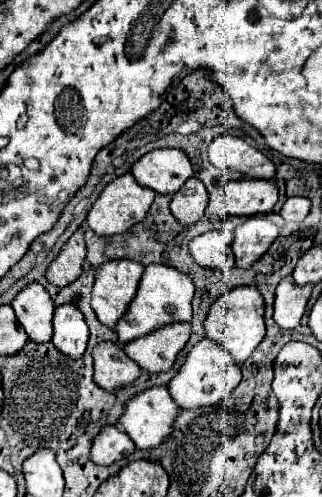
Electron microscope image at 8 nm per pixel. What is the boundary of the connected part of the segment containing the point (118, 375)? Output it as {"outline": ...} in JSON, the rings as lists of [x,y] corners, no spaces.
{"outline":[[[102,342],[94,348],[92,356],[94,356],[94,382],[108,392],[126,388],[140,376],[138,364],[134,364],[134,360],[126,356],[120,344]]]}

